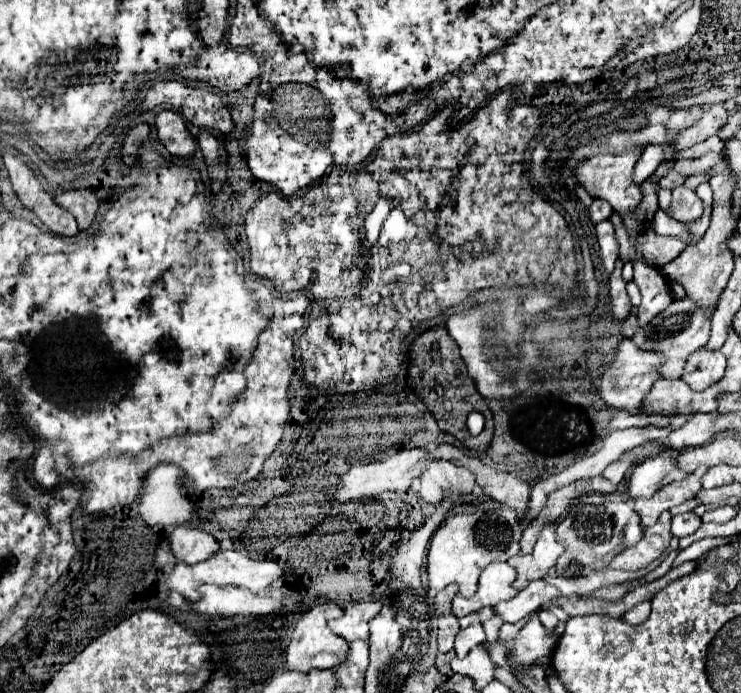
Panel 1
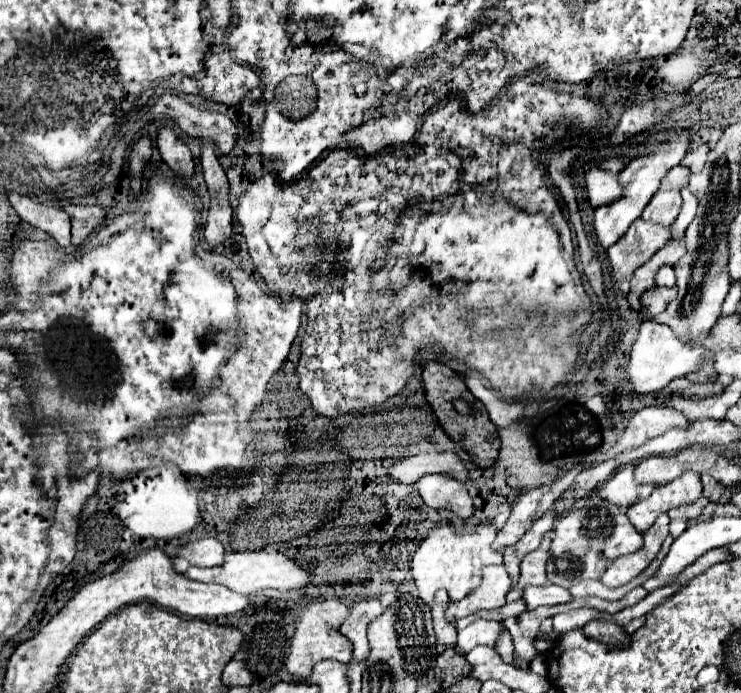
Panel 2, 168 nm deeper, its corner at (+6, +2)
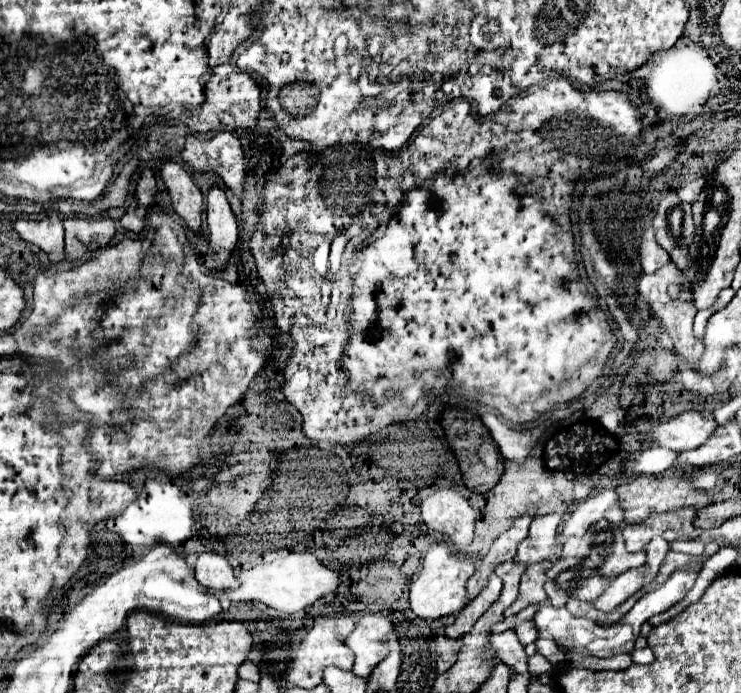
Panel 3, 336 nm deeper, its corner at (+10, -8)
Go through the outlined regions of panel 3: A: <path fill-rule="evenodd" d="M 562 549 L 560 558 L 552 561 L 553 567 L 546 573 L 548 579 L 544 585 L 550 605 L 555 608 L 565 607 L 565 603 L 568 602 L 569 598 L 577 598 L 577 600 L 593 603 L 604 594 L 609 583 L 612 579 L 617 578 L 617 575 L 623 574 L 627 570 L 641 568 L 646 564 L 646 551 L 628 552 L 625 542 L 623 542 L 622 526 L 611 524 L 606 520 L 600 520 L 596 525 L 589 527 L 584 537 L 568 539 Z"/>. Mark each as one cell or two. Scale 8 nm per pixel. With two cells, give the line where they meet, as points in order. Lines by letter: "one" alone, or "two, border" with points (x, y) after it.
A: one

